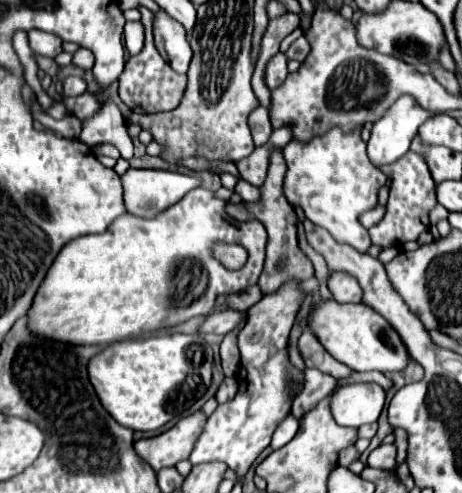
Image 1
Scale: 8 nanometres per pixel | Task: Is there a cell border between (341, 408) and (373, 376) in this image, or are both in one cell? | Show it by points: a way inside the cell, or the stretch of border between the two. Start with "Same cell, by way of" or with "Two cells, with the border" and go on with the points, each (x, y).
Two cells, with the border (335, 390), (338, 390), (340, 387), (352, 383), (377, 383), (378, 385), (380, 385), (380, 387), (386, 389)

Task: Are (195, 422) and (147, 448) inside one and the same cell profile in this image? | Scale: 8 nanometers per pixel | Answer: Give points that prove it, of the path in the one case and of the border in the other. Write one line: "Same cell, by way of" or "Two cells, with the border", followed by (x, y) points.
Same cell, by way of (157, 452)

